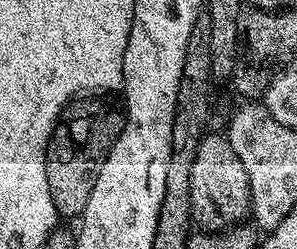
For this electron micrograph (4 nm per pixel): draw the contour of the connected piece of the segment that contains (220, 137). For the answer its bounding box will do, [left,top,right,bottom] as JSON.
[191,133,251,232]

